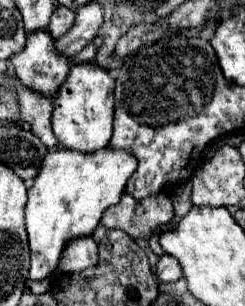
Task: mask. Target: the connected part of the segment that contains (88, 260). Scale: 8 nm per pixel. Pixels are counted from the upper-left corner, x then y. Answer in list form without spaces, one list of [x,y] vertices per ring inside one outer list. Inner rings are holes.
[[[93,238],[75,240],[65,248],[65,254],[61,260],[63,260],[59,264],[61,272],[81,272],[85,268],[93,268],[99,262],[97,244],[93,242]]]

